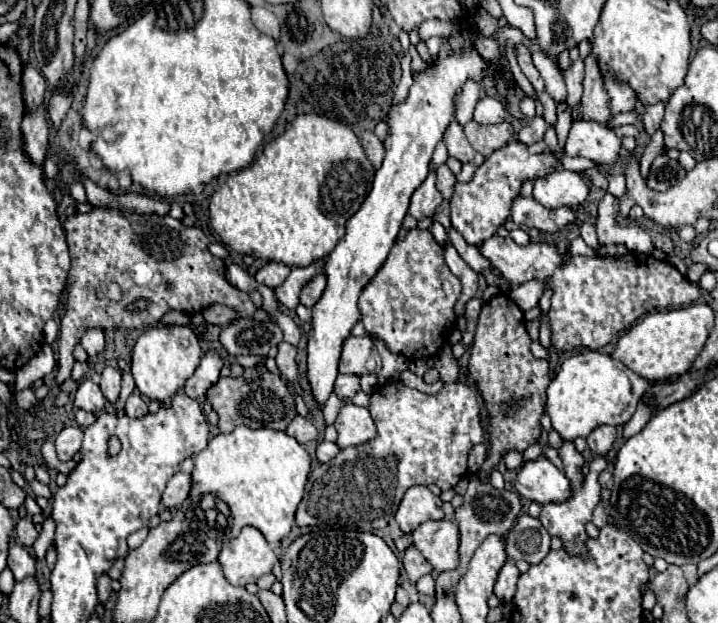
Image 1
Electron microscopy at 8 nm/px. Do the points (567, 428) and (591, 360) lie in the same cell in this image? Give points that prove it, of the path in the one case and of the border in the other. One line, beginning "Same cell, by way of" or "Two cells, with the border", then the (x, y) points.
Same cell, by way of (584, 424), (584, 397)

